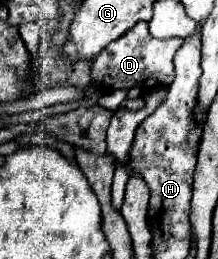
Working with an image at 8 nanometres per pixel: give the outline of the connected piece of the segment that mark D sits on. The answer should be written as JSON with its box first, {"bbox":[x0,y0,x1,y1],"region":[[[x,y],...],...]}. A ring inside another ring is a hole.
{"bbox":[90,22,182,92],"region":[[[138,22],[138,26],[130,30],[130,34],[124,34],[122,38],[118,38],[118,42],[106,46],[106,50],[102,50],[102,54],[92,60],[92,68],[90,68],[92,82],[98,82],[104,92],[118,88],[128,90],[134,86],[148,86],[148,88],[170,86],[174,80],[172,58],[180,44],[182,40],[178,38],[170,38],[170,40],[150,38],[150,32],[146,30],[146,22]]]}

